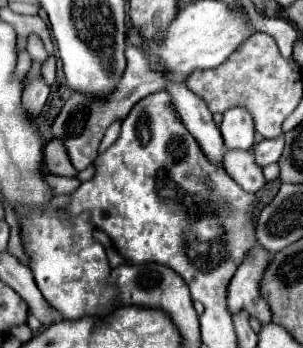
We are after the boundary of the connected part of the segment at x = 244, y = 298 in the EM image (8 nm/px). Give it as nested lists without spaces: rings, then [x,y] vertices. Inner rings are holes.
[[[254,246],[248,252],[228,286],[230,312],[246,310],[252,314],[252,318],[258,318],[262,324],[272,322],[272,310],[260,294],[260,280],[264,276],[264,268],[268,268],[268,260],[272,260],[272,254],[264,252],[264,248],[260,246]]]

